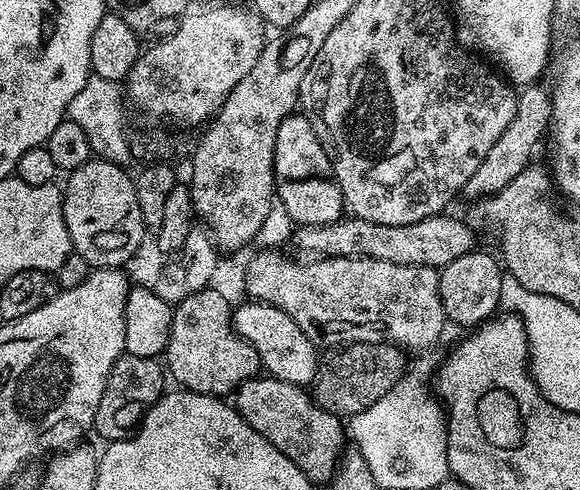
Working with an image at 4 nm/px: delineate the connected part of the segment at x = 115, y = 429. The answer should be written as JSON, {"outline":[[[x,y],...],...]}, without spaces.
{"outline":[[[127,354],[119,356],[110,370],[106,390],[102,390],[102,402],[98,402],[98,410],[94,414],[94,432],[104,442],[128,439],[144,421],[144,415],[164,395],[164,376],[166,380],[166,372],[159,359],[138,358]]]}

